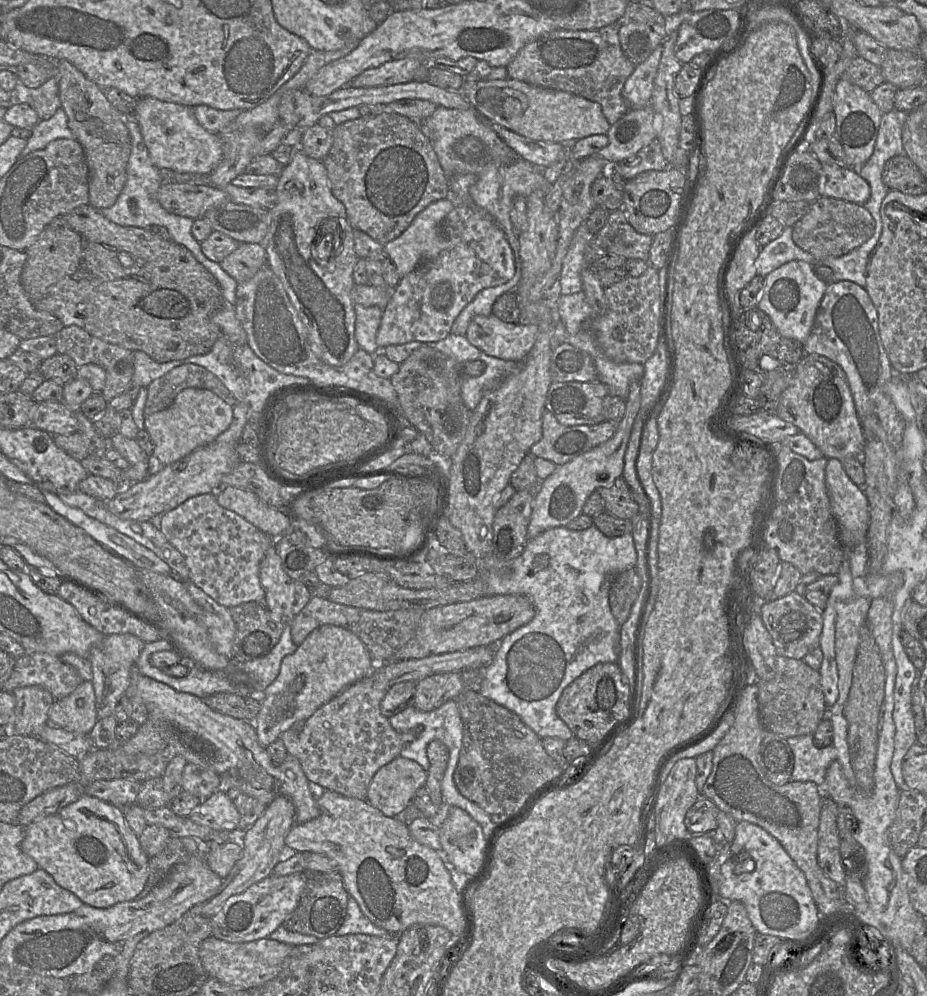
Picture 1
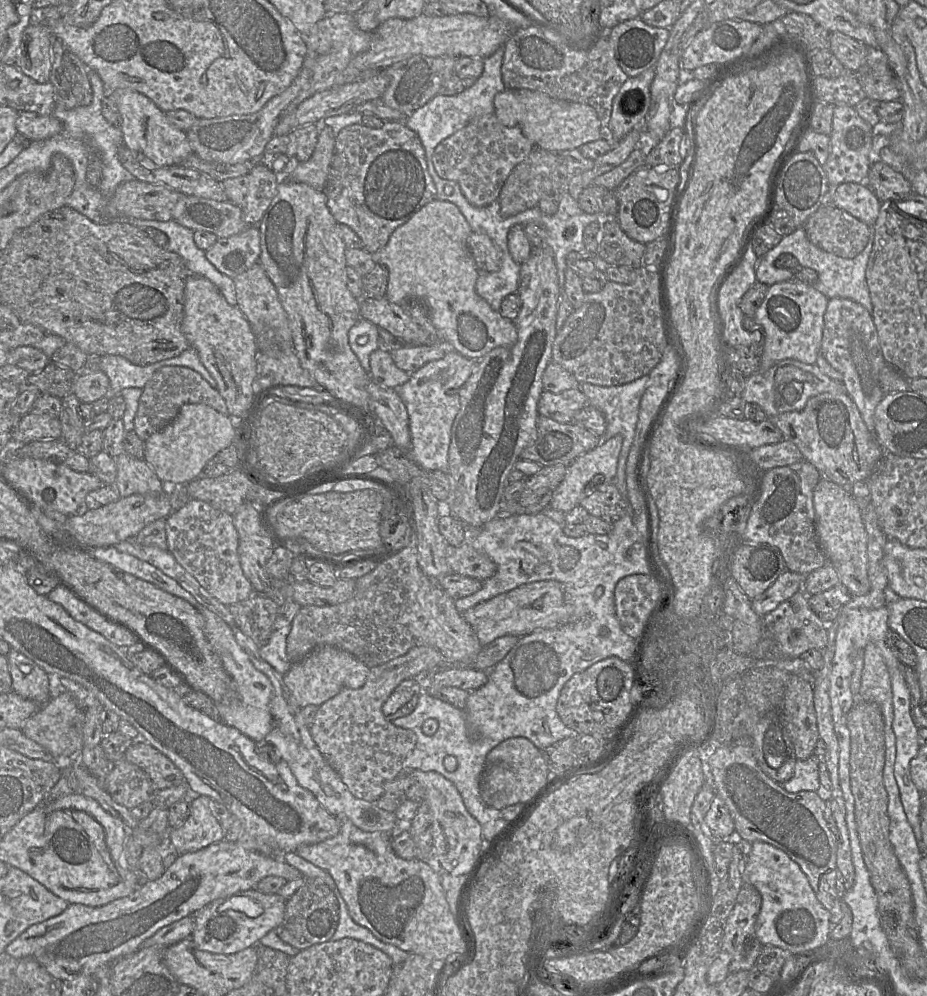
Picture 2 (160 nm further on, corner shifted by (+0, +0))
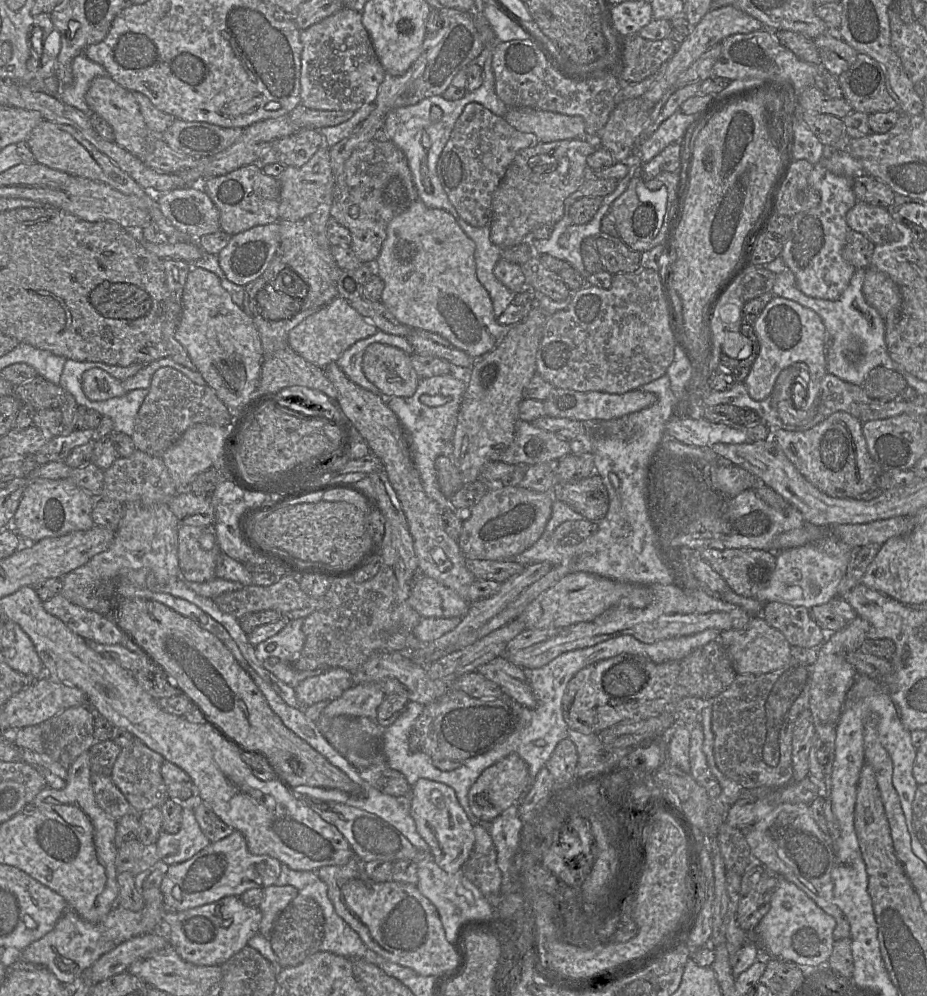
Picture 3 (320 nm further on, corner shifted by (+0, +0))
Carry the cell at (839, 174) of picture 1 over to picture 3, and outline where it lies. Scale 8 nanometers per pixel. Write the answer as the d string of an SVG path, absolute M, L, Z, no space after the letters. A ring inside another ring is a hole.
M857 201L847 212L846 222L851 230L859 232L875 245L896 241L900 232L887 208Z

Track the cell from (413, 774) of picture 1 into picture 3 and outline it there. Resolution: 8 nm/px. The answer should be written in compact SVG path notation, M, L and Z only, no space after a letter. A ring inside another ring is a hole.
M420 778L410 791L409 813L415 821L418 834L430 848L433 861L447 873L460 871L474 845L473 825L460 806L454 790L448 785Z

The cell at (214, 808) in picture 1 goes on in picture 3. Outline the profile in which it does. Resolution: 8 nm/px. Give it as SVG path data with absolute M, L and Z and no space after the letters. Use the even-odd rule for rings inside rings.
M189 803L184 804L180 829L173 834L162 830L156 845L159 859L170 866L191 859L211 843L196 820L193 803Z

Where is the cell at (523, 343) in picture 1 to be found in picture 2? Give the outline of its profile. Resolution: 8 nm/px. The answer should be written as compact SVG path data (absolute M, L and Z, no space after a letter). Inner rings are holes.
M434 200L421 207L392 233L388 243L376 255L376 261L385 266L389 272L385 297L390 302L396 304L405 304L409 300L423 302L439 339L447 341L461 355L477 361L496 347L514 345L518 334L513 321L494 311L476 292L478 269L467 243L471 232L465 217L454 204Z

